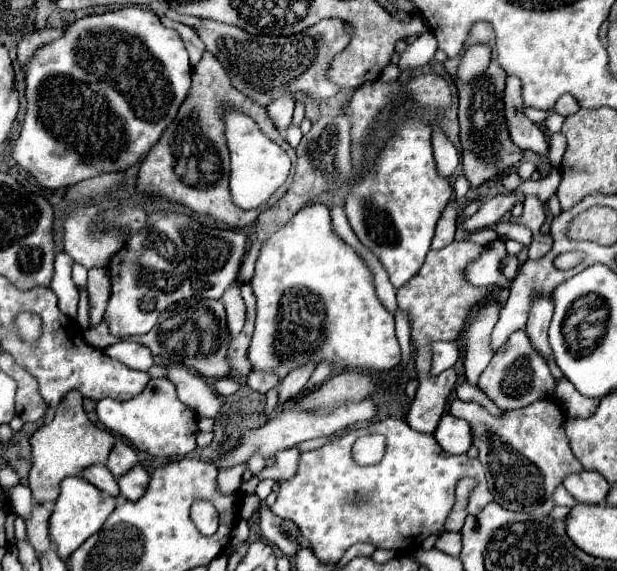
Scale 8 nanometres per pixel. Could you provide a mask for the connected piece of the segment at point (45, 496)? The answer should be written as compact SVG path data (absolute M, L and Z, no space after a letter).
M69 391L59 403L53 421L43 423L29 439L33 455L33 465L29 471L29 489L33 491L35 503L55 503L55 499L59 497L61 481L65 477L79 475L89 465L105 463L111 447L117 441L111 433L99 429L87 419L81 401L83 397L79 391Z

